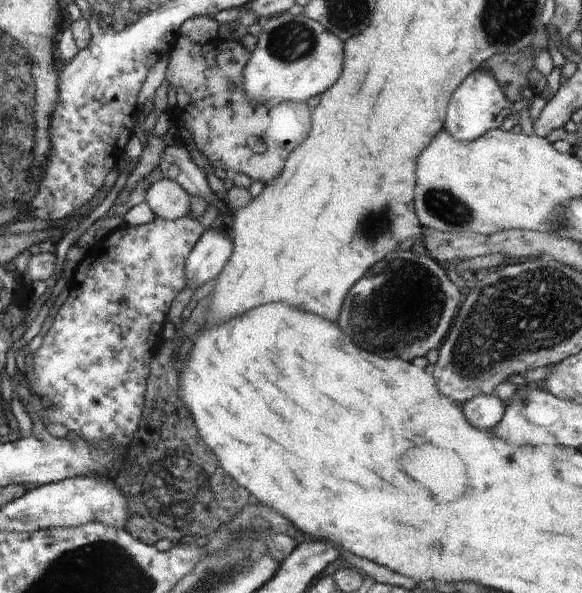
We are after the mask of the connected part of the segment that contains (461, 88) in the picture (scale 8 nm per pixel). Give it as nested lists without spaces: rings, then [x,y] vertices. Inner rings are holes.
[[[485,69],[470,72],[461,84],[452,92],[447,110],[444,129],[458,141],[472,141],[484,135],[488,130],[497,129],[511,113],[515,102],[509,100],[494,76]]]

